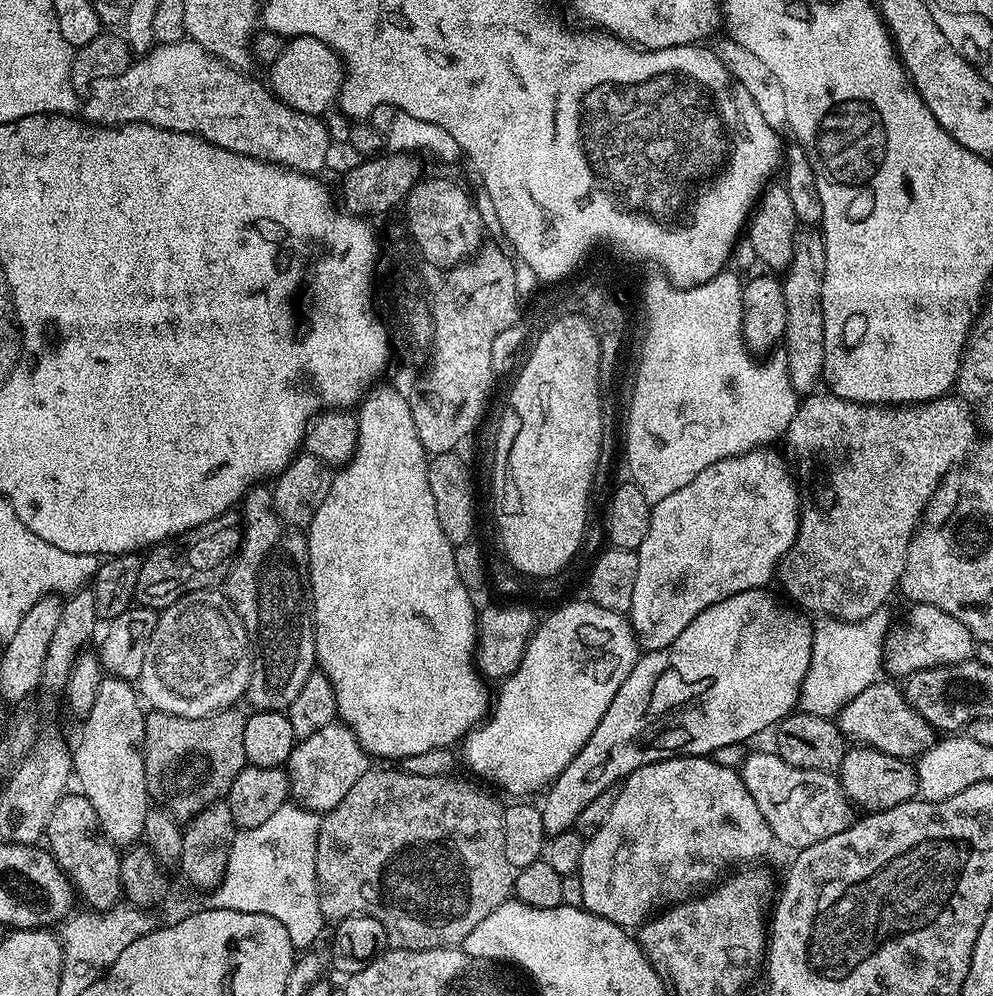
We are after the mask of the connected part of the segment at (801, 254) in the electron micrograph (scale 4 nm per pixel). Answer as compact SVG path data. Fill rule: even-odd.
M801 227L794 238L792 261L782 276L786 298L786 330L782 337L782 352L788 362L792 385L798 394L811 393L817 387L815 384L821 383L824 374L826 346L822 322L822 274L825 270L826 246L823 235L815 227Z

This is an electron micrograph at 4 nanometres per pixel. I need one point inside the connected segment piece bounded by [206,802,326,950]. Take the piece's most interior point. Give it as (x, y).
(271, 869)

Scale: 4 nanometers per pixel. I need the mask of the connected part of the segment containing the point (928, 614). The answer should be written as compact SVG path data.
M913 603L908 612L908 621L900 629L889 631L884 645L883 671L889 677L907 678L918 670L937 668L947 664L961 664L963 660L973 659L974 641L970 630L958 618L952 618L938 606Z

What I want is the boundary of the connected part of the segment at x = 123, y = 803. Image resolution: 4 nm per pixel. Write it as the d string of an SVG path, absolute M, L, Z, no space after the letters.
M105 675L102 686L98 690L98 698L94 698L94 706L83 717L84 734L71 753L75 783L80 783L79 791L94 806L94 814L98 814L98 822L109 840L117 846L131 846L143 837L146 826L146 814L150 807L150 793L144 769L144 717L145 709L140 709L141 697L137 689L121 676Z

